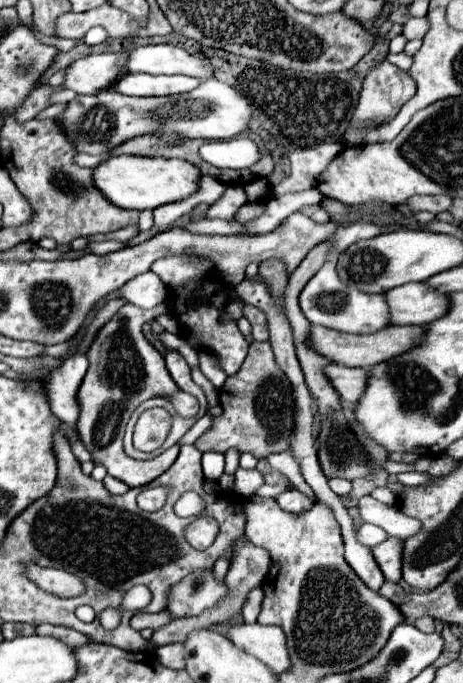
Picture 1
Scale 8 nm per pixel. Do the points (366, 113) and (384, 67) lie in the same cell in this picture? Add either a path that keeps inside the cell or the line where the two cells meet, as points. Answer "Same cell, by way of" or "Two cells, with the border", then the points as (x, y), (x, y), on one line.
Same cell, by way of (370, 80)

